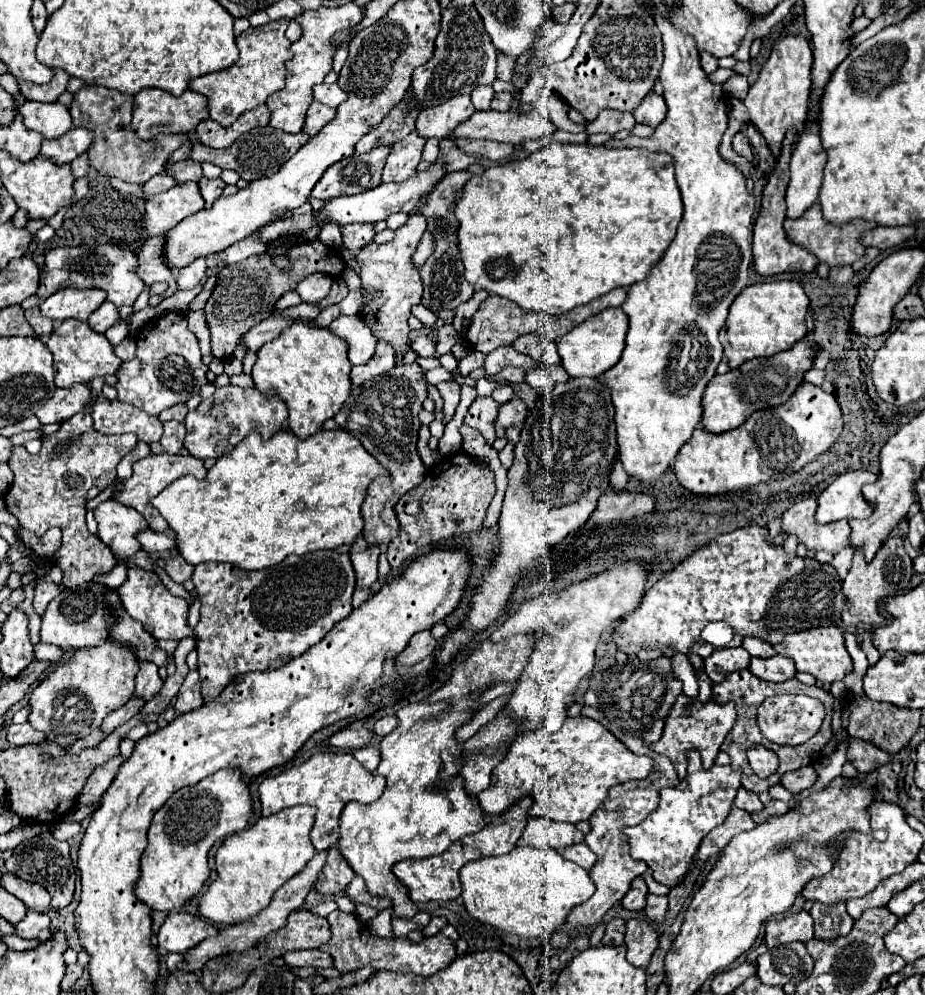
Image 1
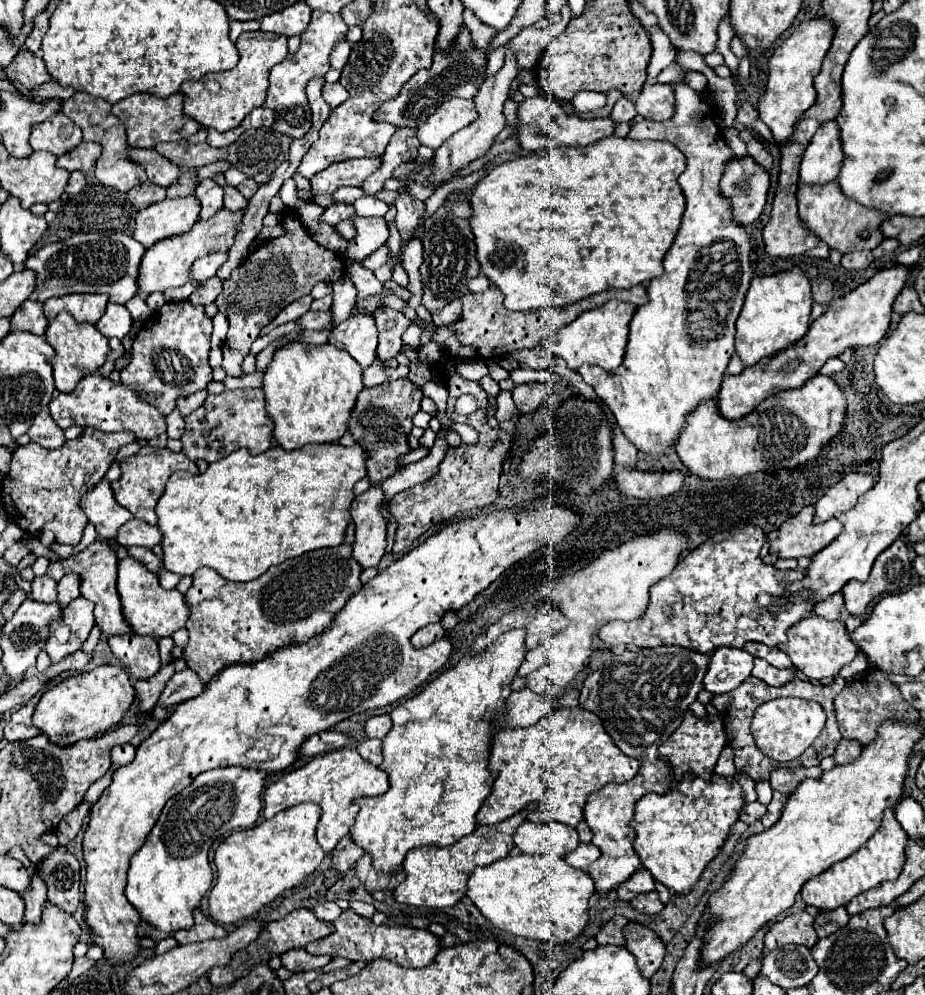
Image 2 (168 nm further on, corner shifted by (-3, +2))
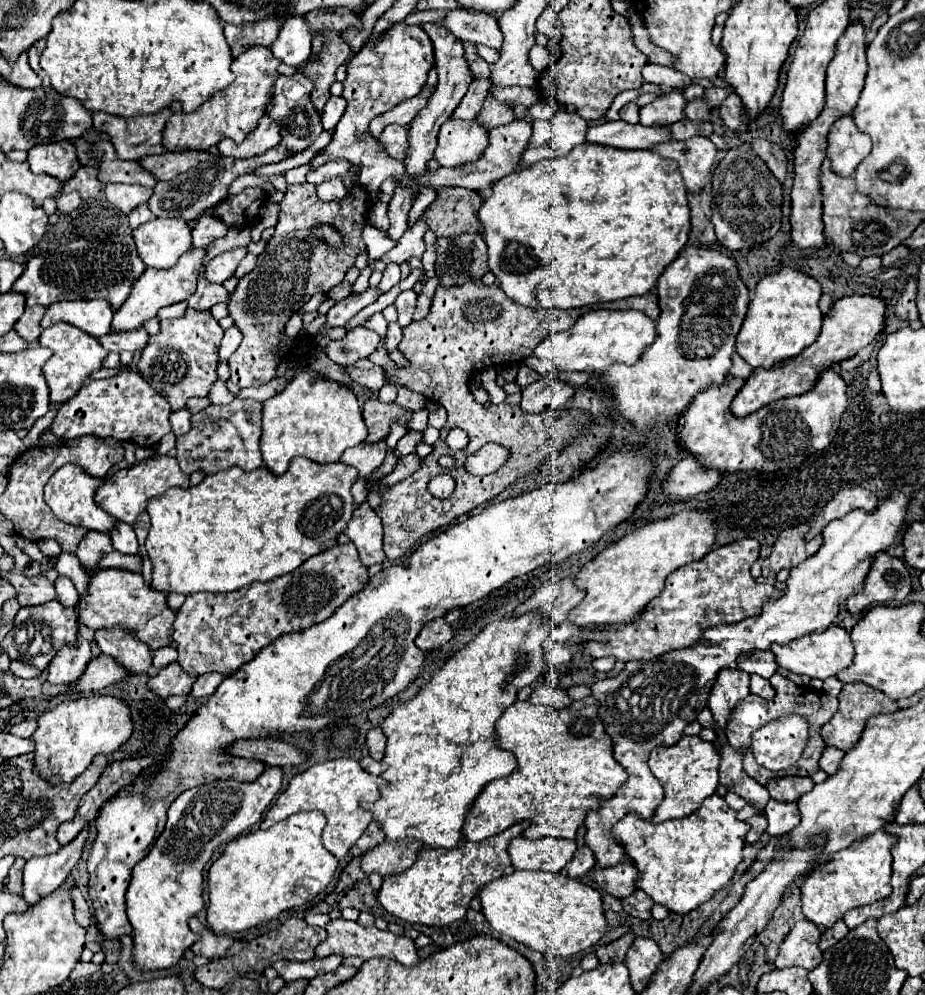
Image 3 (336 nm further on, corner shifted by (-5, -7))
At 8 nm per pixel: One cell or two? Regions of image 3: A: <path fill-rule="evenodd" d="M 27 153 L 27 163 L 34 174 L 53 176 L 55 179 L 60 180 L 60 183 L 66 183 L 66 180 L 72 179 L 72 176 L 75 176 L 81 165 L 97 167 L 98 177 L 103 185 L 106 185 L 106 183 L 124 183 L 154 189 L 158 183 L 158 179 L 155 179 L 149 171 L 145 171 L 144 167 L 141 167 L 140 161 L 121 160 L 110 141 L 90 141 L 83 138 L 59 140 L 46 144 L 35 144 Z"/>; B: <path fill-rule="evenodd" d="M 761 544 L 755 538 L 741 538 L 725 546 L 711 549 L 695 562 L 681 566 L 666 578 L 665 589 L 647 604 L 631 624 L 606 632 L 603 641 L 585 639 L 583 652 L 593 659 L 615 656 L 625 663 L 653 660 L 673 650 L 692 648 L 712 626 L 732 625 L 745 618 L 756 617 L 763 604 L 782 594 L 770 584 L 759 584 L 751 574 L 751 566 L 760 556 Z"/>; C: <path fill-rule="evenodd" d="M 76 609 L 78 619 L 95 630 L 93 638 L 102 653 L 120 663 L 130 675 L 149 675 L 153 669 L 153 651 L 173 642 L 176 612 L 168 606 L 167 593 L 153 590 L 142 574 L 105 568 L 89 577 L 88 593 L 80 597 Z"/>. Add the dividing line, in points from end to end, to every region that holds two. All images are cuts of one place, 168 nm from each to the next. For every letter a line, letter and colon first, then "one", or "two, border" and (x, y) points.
A: two, border (74, 140), (76, 157), (80, 165)
B: one
C: two, border (96, 631), (103, 627), (121, 627), (133, 633), (152, 651)

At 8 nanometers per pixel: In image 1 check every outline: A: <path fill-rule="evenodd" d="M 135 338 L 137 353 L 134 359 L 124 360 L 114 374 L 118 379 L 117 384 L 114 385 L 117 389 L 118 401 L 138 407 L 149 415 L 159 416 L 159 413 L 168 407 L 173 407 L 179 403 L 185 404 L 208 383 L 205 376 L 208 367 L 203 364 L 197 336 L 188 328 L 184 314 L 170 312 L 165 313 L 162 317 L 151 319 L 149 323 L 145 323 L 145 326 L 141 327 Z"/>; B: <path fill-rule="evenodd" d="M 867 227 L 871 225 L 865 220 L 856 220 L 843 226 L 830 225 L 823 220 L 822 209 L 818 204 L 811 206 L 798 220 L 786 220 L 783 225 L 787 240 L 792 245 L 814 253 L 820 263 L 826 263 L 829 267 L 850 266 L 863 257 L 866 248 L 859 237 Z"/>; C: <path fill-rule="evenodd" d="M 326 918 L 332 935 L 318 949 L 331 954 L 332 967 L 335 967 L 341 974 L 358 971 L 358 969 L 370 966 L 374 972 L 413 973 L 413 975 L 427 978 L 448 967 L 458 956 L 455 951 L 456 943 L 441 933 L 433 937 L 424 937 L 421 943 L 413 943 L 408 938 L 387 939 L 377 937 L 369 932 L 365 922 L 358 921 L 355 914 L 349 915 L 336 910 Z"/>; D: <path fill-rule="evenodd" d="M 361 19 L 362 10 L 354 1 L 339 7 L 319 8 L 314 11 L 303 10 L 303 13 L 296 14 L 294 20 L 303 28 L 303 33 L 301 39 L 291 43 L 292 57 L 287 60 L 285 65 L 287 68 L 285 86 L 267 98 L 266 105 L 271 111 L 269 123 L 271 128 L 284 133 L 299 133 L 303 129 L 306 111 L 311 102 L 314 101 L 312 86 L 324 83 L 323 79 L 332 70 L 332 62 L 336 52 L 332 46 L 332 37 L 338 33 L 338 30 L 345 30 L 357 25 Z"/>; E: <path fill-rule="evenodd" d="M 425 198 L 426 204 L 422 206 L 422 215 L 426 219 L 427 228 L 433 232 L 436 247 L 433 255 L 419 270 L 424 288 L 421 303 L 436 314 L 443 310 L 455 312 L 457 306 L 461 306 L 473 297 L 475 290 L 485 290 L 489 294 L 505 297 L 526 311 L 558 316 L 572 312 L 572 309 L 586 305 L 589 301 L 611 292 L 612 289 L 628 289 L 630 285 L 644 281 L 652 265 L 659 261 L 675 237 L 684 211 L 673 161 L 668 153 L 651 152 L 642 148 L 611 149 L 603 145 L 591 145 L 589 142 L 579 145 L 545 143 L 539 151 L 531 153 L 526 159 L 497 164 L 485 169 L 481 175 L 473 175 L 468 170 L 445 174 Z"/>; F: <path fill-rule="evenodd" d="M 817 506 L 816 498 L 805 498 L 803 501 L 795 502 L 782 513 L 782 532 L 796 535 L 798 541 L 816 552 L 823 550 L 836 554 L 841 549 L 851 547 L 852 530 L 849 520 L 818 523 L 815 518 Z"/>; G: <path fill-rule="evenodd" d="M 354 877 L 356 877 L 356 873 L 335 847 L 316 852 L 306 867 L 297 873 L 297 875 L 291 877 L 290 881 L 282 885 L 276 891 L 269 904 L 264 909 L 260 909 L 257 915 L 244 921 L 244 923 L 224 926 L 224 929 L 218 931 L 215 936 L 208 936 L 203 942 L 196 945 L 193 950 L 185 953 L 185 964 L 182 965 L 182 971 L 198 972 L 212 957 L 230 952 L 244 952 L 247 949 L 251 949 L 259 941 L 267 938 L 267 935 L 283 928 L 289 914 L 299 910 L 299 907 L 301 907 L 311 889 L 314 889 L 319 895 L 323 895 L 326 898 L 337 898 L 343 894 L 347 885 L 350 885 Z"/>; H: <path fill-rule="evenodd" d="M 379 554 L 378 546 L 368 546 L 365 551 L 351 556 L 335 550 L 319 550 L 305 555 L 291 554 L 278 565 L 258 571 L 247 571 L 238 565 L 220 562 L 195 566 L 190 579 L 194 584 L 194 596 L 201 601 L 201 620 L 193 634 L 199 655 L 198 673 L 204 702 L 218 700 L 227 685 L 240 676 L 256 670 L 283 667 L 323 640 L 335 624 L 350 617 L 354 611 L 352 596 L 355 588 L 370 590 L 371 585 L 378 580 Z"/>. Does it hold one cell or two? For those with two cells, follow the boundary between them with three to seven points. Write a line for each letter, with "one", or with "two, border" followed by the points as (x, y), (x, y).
A: one
B: one
C: one
D: one
E: two, border (473, 175), (462, 186), (453, 213), (457, 221), (455, 239), (463, 276), (476, 289)
F: one
G: two, border (330, 849), (324, 865), (314, 882), (314, 888)
H: two, border (350, 556), (353, 572), (356, 587)

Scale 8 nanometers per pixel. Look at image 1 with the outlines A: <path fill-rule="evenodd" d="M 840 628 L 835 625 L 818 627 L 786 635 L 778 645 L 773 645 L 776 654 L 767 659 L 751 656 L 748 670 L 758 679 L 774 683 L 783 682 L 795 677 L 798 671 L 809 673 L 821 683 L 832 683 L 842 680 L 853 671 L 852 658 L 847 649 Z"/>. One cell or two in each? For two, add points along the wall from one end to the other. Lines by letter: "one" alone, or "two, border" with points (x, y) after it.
A: two, border (776, 654), (787, 656), (794, 663), (797, 671)

